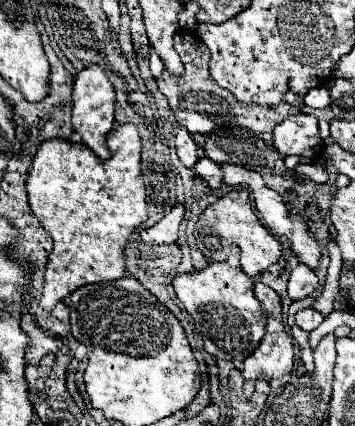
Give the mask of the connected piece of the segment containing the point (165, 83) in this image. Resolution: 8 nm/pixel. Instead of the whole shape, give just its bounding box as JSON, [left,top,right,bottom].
[157,31,299,147]

